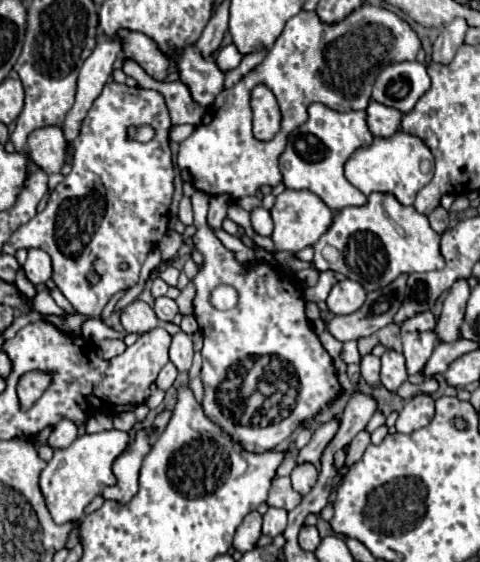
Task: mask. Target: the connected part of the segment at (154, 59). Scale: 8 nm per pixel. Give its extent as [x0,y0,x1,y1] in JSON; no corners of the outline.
[119,28,169,80]

